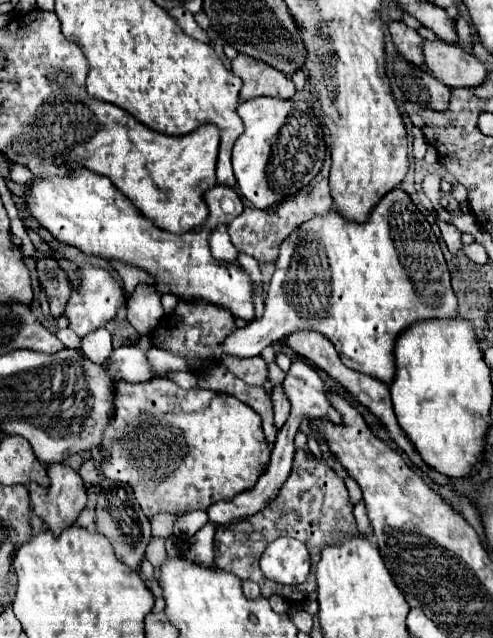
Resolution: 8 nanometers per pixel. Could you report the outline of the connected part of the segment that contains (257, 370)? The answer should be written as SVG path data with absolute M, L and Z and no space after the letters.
M250 357L250 359L220 359L236 377L246 381L248 385L264 385L268 377L268 367L262 361L262 357Z

